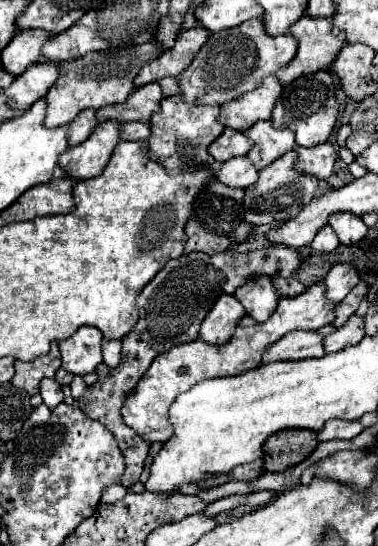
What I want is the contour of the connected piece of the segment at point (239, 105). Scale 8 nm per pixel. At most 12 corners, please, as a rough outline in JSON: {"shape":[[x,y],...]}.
{"shape":[[274,76],[220,106],[220,122],[244,132],[270,120],[282,94]]}

